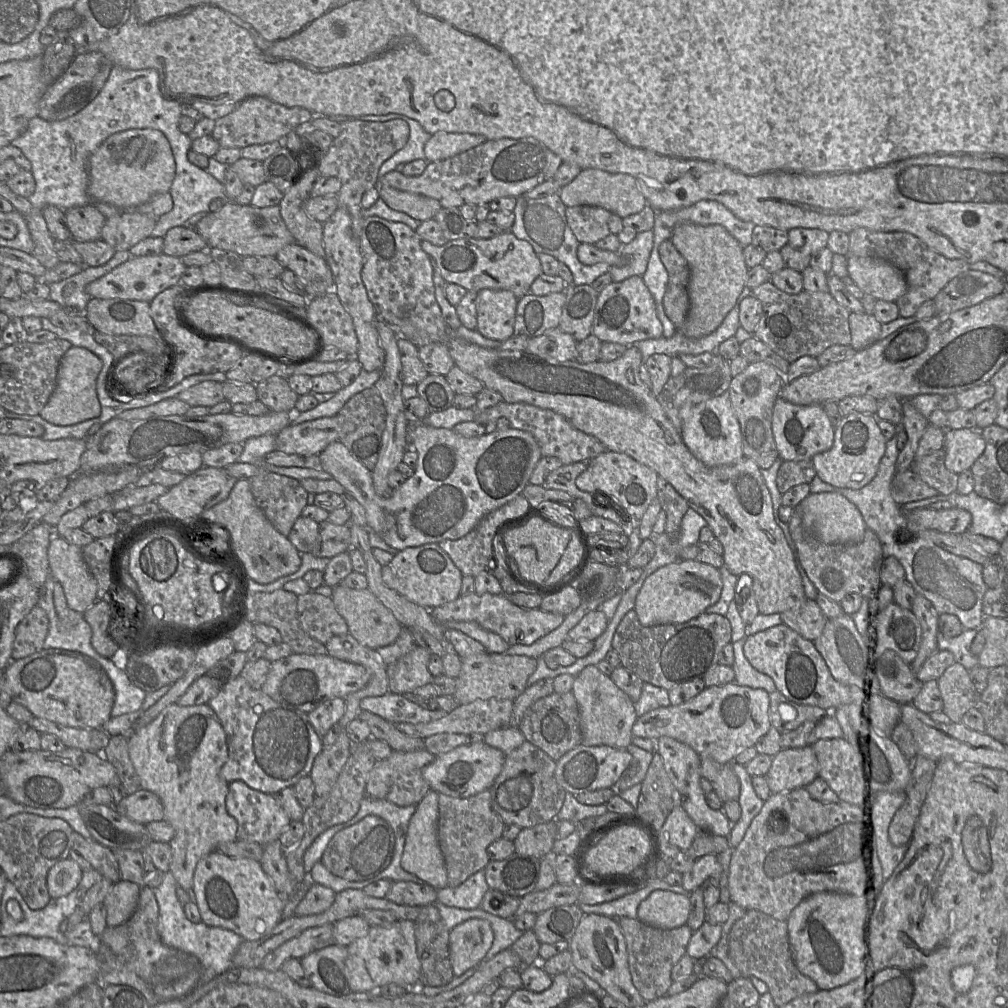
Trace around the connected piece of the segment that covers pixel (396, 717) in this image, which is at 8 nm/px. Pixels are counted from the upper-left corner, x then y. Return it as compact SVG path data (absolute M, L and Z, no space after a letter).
M388 692L383 696L361 700L360 708L376 714L390 723L427 723L447 715L446 711L431 711L409 701L404 695Z

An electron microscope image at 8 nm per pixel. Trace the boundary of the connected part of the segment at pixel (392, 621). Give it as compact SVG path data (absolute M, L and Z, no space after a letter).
M337 585L332 588L331 599L335 609L345 620L350 635L365 647L375 650L388 646L395 642L402 630L401 623L368 588L356 590Z

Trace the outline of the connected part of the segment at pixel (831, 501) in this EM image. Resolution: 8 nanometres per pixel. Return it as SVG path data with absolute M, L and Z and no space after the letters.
M812 492L800 503L801 524L806 536L826 544L853 544L863 540L866 522L858 509L842 493Z

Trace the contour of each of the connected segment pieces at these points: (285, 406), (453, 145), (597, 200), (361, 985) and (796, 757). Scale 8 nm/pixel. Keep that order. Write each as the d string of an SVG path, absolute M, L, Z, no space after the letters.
M280 373L256 384L257 397L272 412L293 413L299 395Z
M437 132L429 138L424 147L427 162L442 161L483 143L483 135L471 133Z
M595 168L582 169L569 184L560 188L559 196L566 207L597 206L607 209L621 218L636 214L647 205L647 199L633 176L624 173L610 173Z
M411 920L371 926L364 935L349 944L345 967L351 992L375 992L380 986L389 983L418 988L421 963L416 951L414 926Z
M811 746L802 748L783 748L772 757L772 764L765 775L772 794L806 787L818 777L818 762Z

